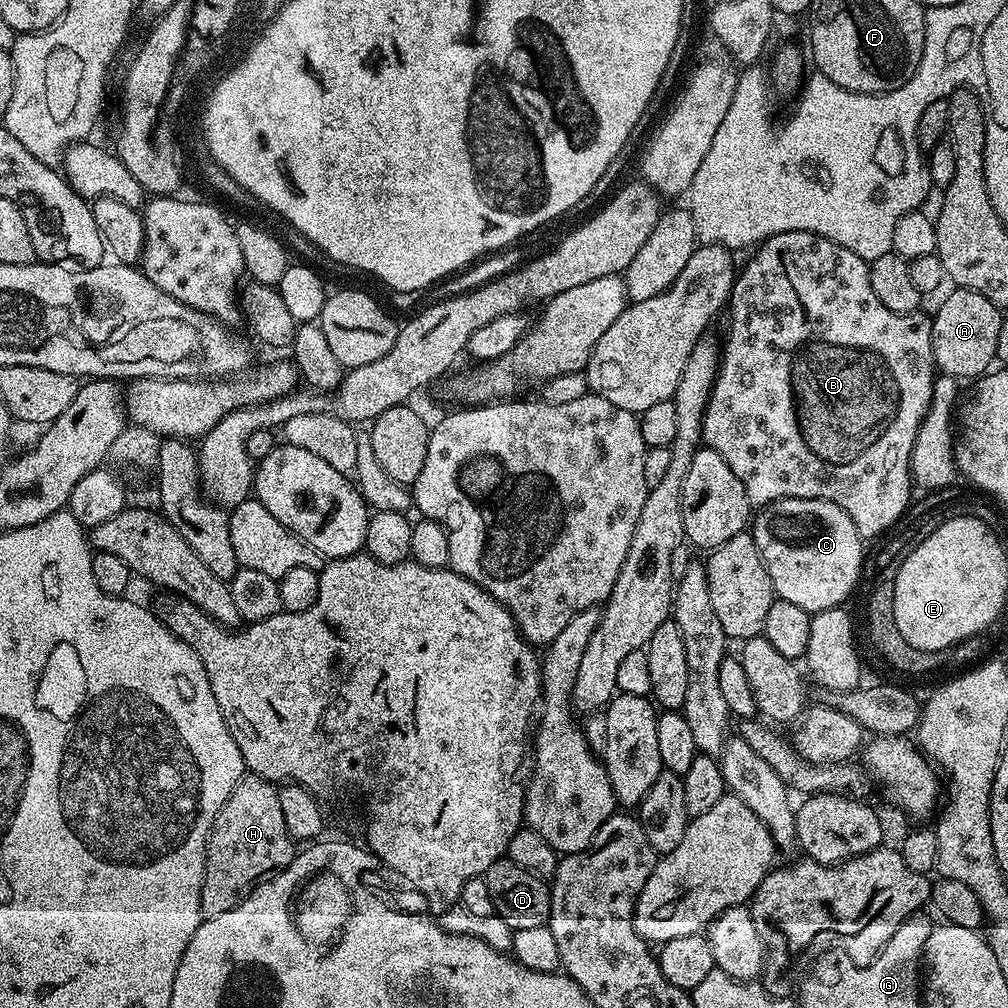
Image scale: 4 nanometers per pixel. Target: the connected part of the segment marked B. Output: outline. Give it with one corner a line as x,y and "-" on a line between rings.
802,230
783,232
767,237
752,254
752,261
741,272
739,269
732,281
732,321
728,324
728,341
723,341
722,344
720,372
716,376
710,402
706,406
703,443
722,454
726,466
730,466
730,470
734,470
734,475
738,477
738,482
742,482
742,490
746,490
746,498
753,509
759,510
767,504
790,498
825,500
834,502
834,506
850,514
861,537
883,537
900,521
914,500
912,451
918,438
920,423
928,413
932,401
934,383
931,319
927,315
924,317
924,314
903,316
894,314
894,310
886,310
886,306
878,302
874,290
870,290
869,261
854,254
854,250
846,250
846,246
838,246
838,242
830,242
830,238
822,238
818,234

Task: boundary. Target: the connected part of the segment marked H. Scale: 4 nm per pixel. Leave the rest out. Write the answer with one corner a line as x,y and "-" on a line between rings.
245,775
243,780
234,786
226,806
218,810
212,823
212,832
208,836
208,851
204,853
204,885
200,899
200,915
205,920
218,918
226,910
234,910
260,884
273,880
296,856
298,851
292,835
286,830
282,819
282,805
278,802
278,788
273,781
263,780
261,776

